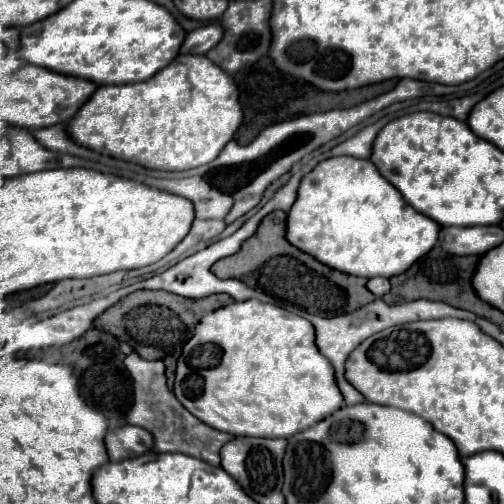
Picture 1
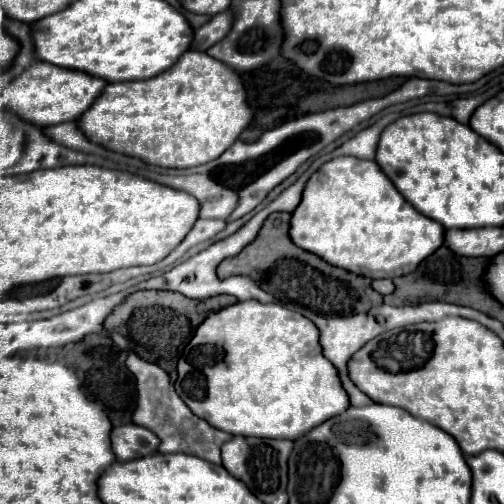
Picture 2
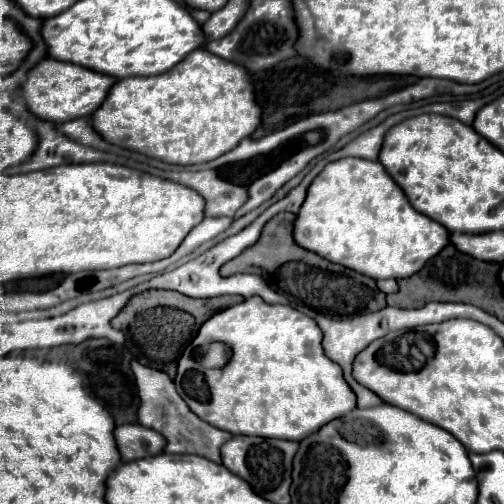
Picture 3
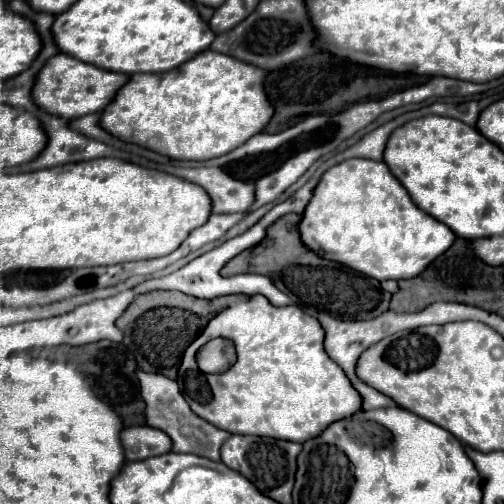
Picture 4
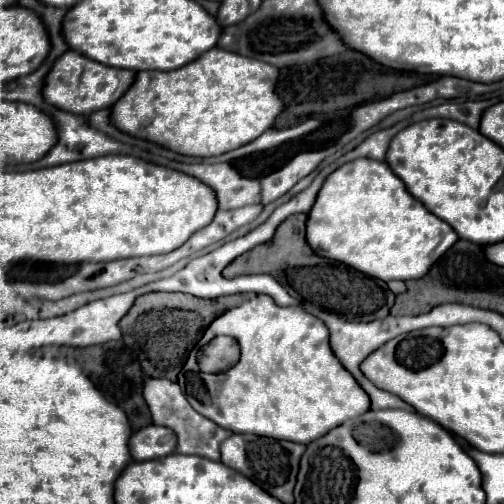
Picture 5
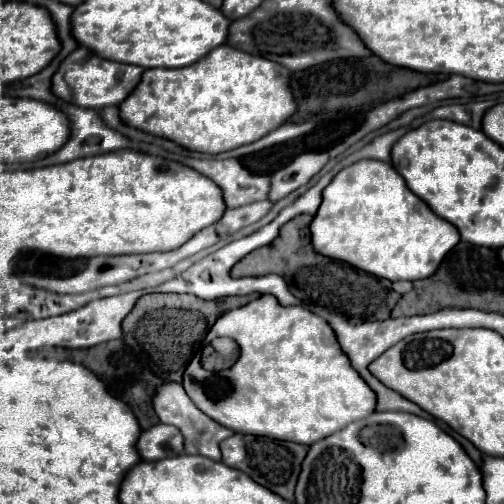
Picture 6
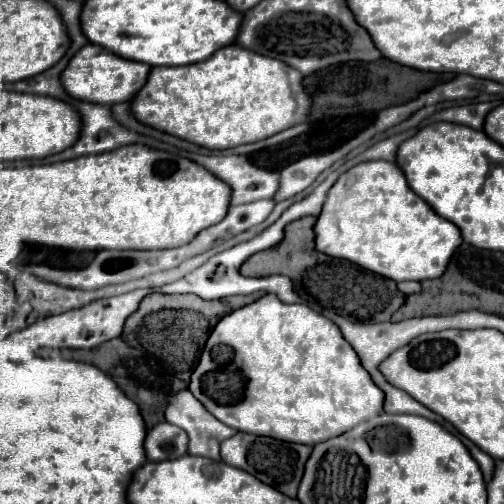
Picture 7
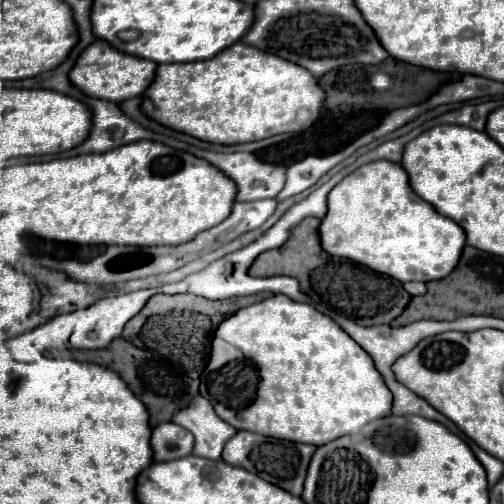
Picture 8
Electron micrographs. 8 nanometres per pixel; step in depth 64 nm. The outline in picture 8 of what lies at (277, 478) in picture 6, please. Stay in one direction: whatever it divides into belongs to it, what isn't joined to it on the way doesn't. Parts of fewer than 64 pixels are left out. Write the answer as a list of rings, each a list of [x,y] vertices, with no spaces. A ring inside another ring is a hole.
[[[238,432],[224,446],[222,460],[226,464],[240,466],[248,472],[254,472],[260,478],[264,478],[266,482],[276,484],[276,486],[284,488],[286,492],[292,492],[294,496],[300,496],[302,490],[304,490],[304,478],[306,478],[306,470],[308,470],[308,464],[312,460],[314,450],[316,450],[316,446],[310,446],[310,444],[276,440],[276,438],[260,436],[260,434],[254,434],[254,432]]]

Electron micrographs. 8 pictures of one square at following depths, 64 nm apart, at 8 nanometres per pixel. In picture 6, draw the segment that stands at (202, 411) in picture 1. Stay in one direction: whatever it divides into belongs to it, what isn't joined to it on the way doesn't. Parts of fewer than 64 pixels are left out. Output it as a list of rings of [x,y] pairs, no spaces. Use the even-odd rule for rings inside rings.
[[[264,294],[246,306],[220,316],[206,336],[206,342],[214,340],[216,336],[232,338],[240,346],[238,362],[222,372],[206,372],[200,360],[194,358],[184,372],[182,386],[204,414],[234,432],[272,436],[276,440],[298,444],[314,444],[316,440],[322,440],[324,436],[330,436],[376,410],[376,392],[354,370],[332,326],[324,318],[310,312],[304,304],[282,306],[274,296]]]

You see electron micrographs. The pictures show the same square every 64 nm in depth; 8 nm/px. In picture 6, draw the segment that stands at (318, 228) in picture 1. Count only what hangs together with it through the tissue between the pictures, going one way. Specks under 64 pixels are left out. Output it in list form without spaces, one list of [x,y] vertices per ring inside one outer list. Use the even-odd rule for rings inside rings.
[[[360,160],[344,170],[324,188],[324,200],[310,224],[312,246],[316,252],[348,262],[364,272],[386,278],[390,282],[396,280],[422,280],[436,274],[444,256],[460,242],[460,234],[456,226],[448,224],[444,218],[436,216],[428,204],[424,204],[412,190],[406,188],[404,178],[396,172],[396,168],[388,162],[380,160]]]

